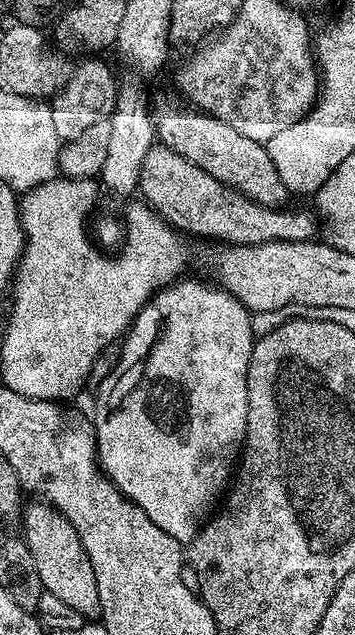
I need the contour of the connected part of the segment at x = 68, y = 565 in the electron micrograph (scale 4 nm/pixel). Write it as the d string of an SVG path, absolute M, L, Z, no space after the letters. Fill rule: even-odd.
M30 503L25 505L20 532L28 550L32 550L32 559L36 562L43 589L48 594L56 595L65 605L72 606L76 613L85 618L97 617L100 613L100 590L96 586L92 562L88 562L88 554L76 534L76 526L72 526L72 522L68 522L68 518L64 518L64 514L51 504Z

